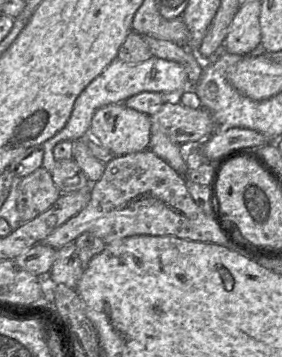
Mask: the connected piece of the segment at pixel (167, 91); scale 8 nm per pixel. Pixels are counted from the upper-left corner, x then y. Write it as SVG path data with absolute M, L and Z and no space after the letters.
M152 56L139 64L127 64L116 58L79 94L65 126L42 144L44 155L41 166L50 172L52 171L55 164L53 149L59 142L64 140L75 141L82 137L87 137L92 117L98 109L109 104L124 103L129 97L143 91L160 92L166 96L176 96L188 87L185 69L177 62Z

